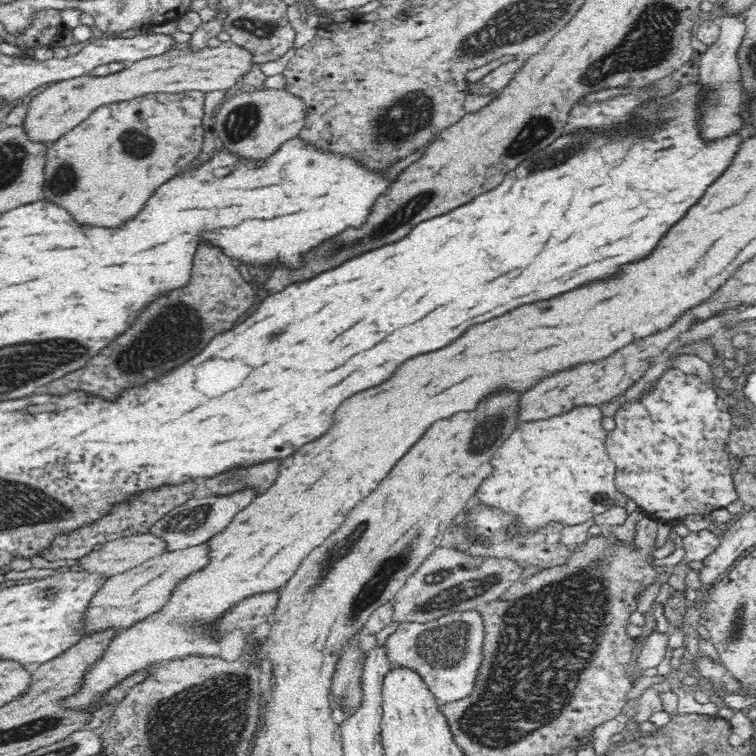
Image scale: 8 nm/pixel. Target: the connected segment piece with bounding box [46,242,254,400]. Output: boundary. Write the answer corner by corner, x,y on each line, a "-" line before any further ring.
202,242
194,254
188,284
150,300
122,336
112,340
112,344
102,352
96,352
96,356
88,360
86,368
82,366
64,378
48,382
46,394
64,396
80,390
86,394
98,394
98,398
104,400
118,400
124,390
140,388
142,384
166,376
170,370
200,354
216,334
234,328
234,324
252,306
254,292
250,284
244,282
234,262
216,244

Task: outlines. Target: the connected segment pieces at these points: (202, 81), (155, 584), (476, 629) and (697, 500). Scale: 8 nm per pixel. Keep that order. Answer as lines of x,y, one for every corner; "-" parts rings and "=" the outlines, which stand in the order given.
231,41
217,48
204,48
198,52
188,50
164,51
127,64
120,72
108,76
84,75
51,85
25,105
23,131
33,142
49,147
75,126
84,122
101,106
132,100
148,93
181,93
190,91
214,92
228,90
238,78
250,70
251,54
=
200,544
176,552
164,552
155,558
131,568
122,574
116,574
107,578
100,588
89,600
81,616
82,635
98,635
106,631
118,633
120,630
129,628
140,618
156,612
169,599
170,591
179,580
199,568
208,564
208,554
205,544
=
476,609
442,615
423,623
401,622
385,642
386,655
392,666
402,665
418,672
438,704
444,705
462,700
474,692
484,656
484,634
484,619
=
675,366
663,371
656,380
649,382
636,398
625,401
614,412
614,428
607,432
605,442
606,452
613,460
615,467
615,487
618,492
630,499
638,509
644,511
645,517
656,520
659,523
676,524
678,520
683,520
688,516
710,515
715,510
726,509
734,501
739,500
738,491
734,486
734,477
730,467
730,455
723,448
723,442
728,438
729,428
732,424
731,413
724,401
723,396
710,384
707,384
698,375
688,374
677,369

